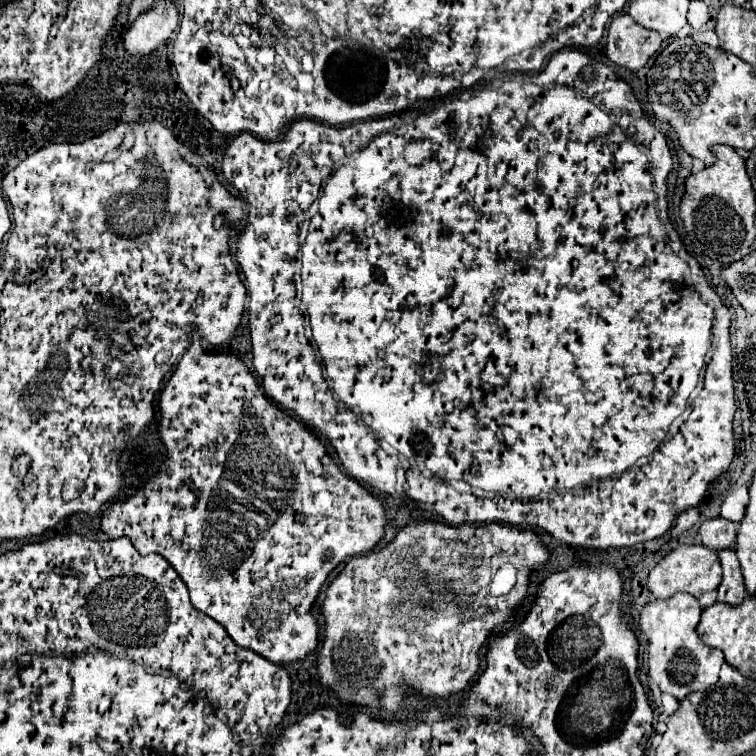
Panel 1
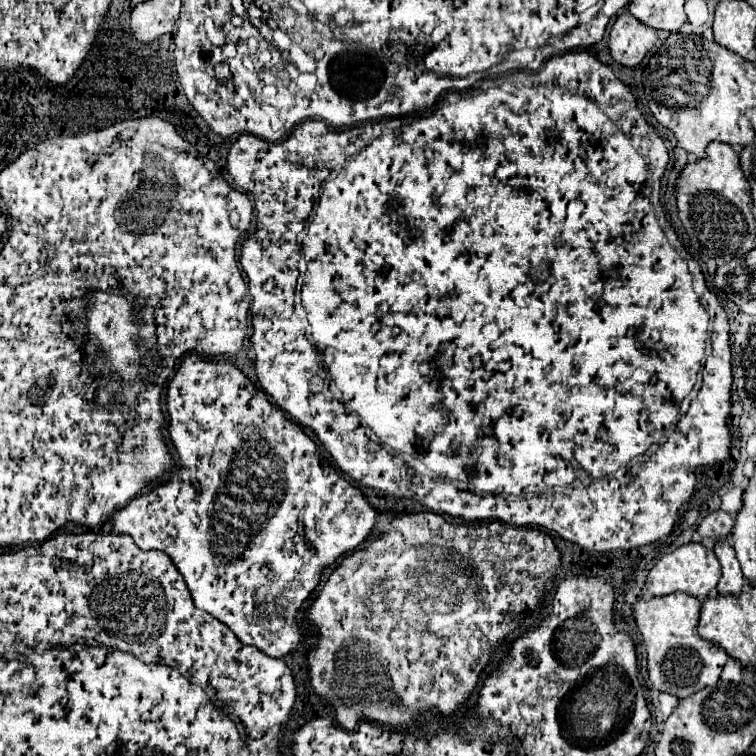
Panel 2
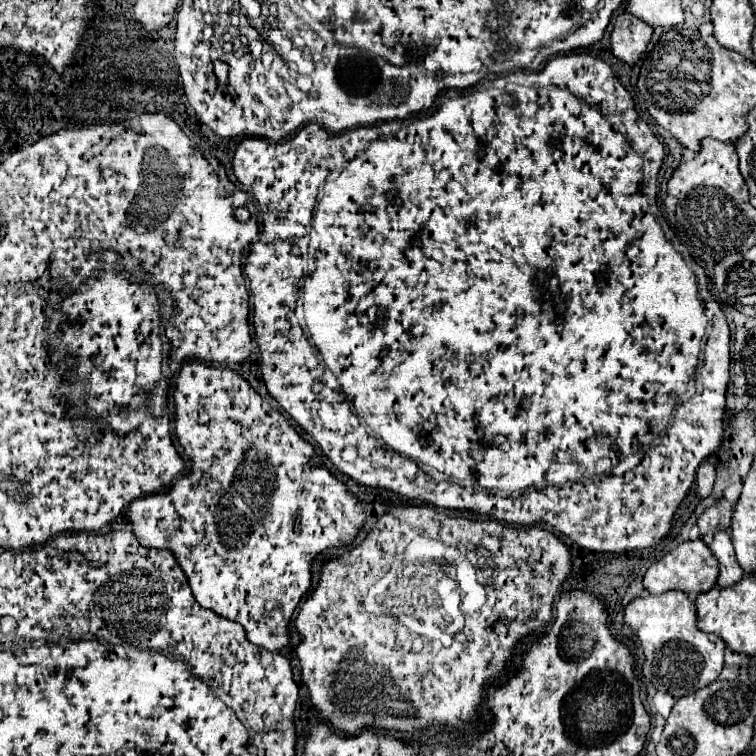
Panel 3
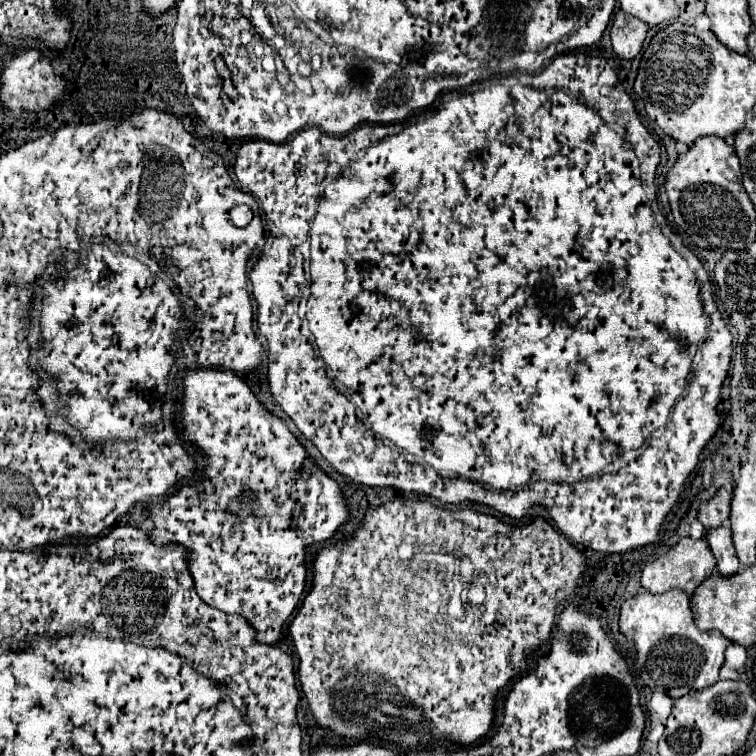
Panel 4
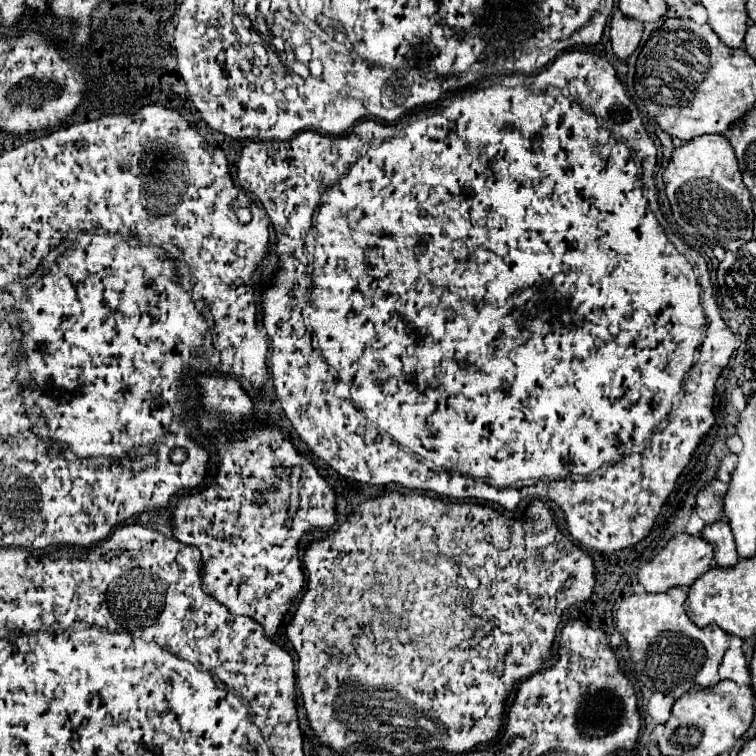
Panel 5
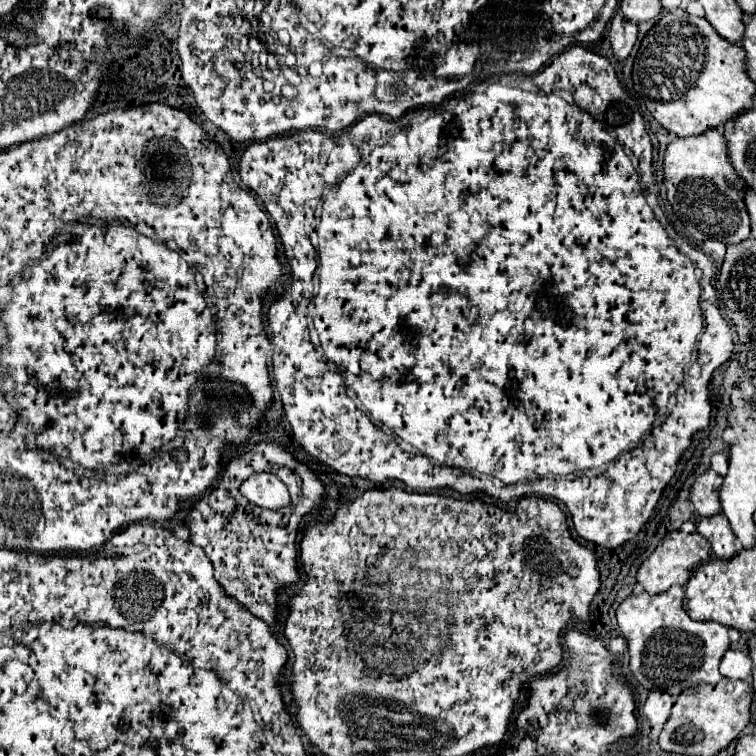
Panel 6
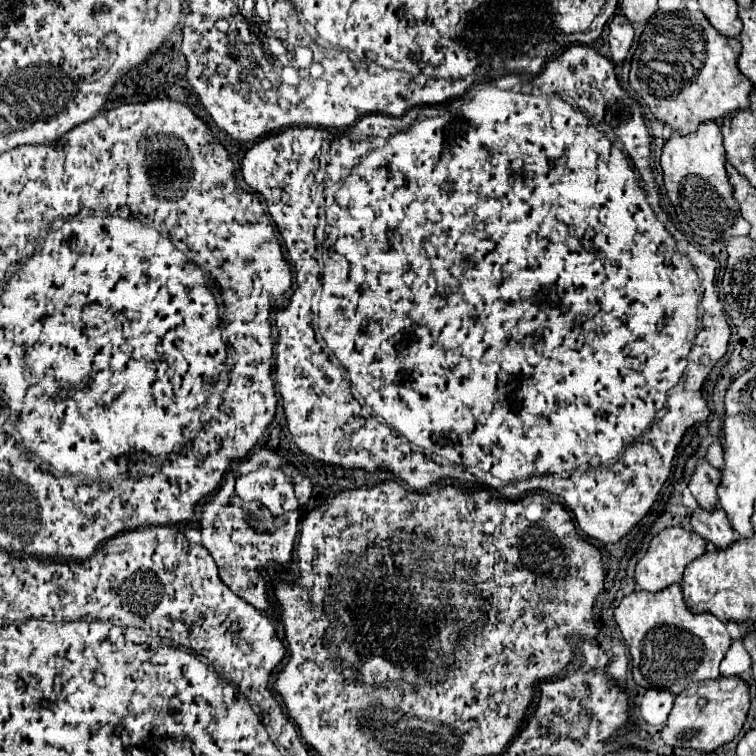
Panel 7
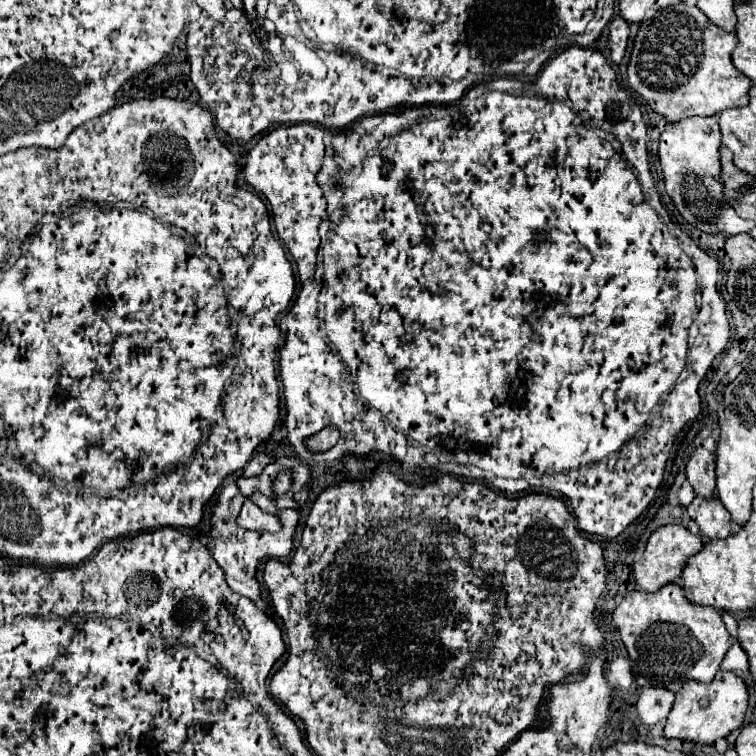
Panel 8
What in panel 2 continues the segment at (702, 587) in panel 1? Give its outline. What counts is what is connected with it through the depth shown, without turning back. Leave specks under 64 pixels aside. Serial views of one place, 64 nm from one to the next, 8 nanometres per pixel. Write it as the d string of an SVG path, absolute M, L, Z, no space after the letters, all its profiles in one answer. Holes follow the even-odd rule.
M690 542L690 544L684 544L684 546L676 548L674 552L666 554L664 558L660 558L654 564L654 568L648 572L646 588L654 596L664 596L664 594L672 594L672 592L706 596L706 594L710 594L710 590L716 588L718 580L720 580L720 562L716 560L714 552L700 542Z

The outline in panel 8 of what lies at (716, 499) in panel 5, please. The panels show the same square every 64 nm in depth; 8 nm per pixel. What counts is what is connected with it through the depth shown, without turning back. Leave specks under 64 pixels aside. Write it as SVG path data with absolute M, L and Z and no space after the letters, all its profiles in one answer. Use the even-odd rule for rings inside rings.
M702 446L694 448L694 452L686 464L686 478L692 484L696 494L700 494L704 498L714 498L714 486L716 486L714 454Z

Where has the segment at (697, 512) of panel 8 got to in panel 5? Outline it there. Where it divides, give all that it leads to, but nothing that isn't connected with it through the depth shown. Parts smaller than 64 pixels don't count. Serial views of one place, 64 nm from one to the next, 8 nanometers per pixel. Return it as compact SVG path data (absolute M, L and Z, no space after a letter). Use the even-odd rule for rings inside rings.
M718 520L714 524L706 524L702 530L702 538L714 546L714 560L718 566L728 568L738 562L740 556L738 556L734 536L732 536L728 522Z

